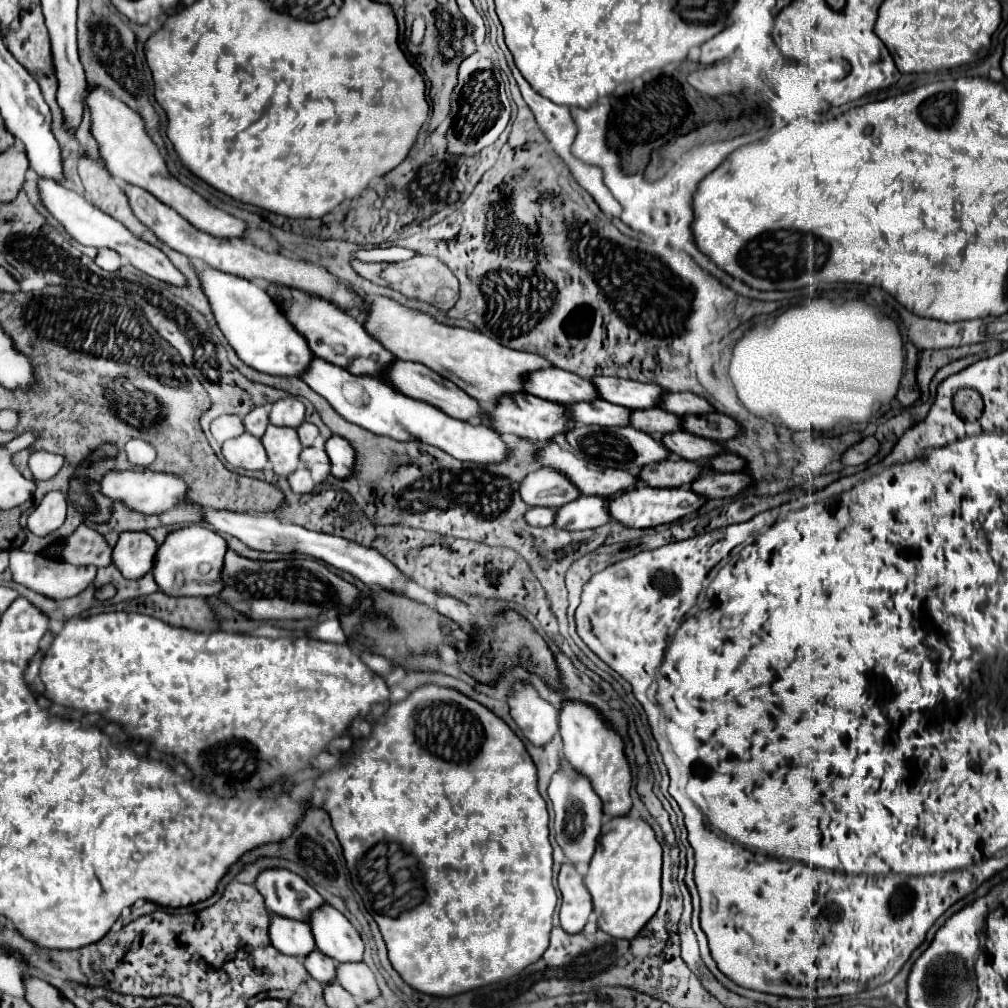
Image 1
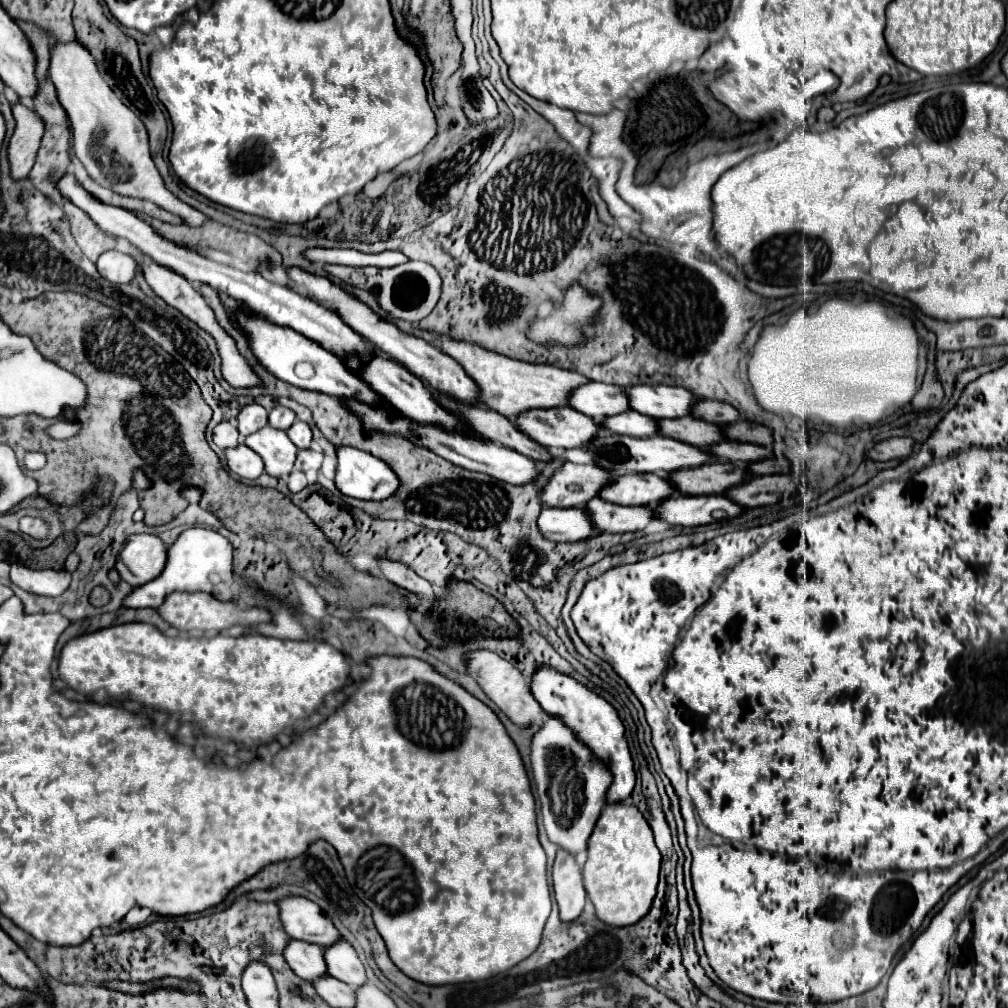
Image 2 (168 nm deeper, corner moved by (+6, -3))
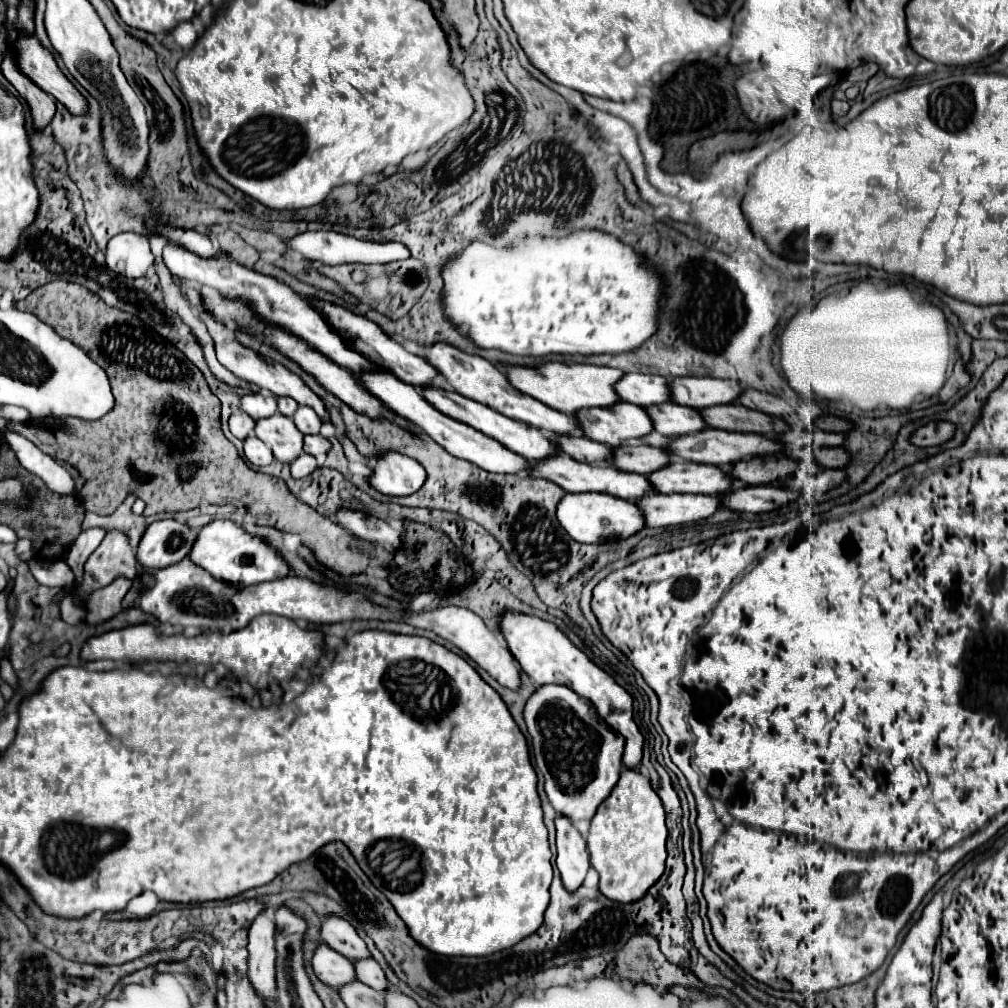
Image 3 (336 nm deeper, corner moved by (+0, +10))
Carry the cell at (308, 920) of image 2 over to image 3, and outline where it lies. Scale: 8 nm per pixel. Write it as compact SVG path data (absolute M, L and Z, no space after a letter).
M326 915L320 923L320 937L326 945L330 945L334 951L342 953L348 959L362 959L368 957L370 951L362 937L356 933L356 929L342 917Z

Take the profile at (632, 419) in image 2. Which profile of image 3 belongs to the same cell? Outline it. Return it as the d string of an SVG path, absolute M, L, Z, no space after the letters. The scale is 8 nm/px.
M668 401L660 405L650 405L644 409L650 415L654 429L666 437L678 437L678 435L706 429L706 423L702 421L698 409L692 409L692 407L682 407Z

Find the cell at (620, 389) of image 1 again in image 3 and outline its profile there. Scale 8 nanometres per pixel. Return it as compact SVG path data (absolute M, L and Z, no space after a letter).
M674 377L670 381L670 399L678 405L686 405L694 409L734 403L740 391L742 391L740 385L728 379Z

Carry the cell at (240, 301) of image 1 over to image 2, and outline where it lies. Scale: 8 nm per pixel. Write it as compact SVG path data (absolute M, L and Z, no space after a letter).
M240 316L240 324L248 332L248 342L250 342L256 358L276 378L290 382L298 388L318 390L318 392L326 392L326 394L332 394L338 398L360 396L360 400L364 400L364 404L384 404L386 408L392 408L388 402L380 400L380 396L376 396L376 392L372 392L372 388L368 388L368 384L364 384L364 380L360 380L358 376L352 376L352 372L348 372L348 368L344 368L344 364L340 364L338 356L332 356L328 350L320 348L320 344L308 340L306 336L302 336L290 328L276 326L262 318Z

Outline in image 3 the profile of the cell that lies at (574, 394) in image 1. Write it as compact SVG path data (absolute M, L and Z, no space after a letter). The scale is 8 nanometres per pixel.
M626 373L614 383L614 391L622 401L634 403L640 407L670 401L668 379L658 375Z

